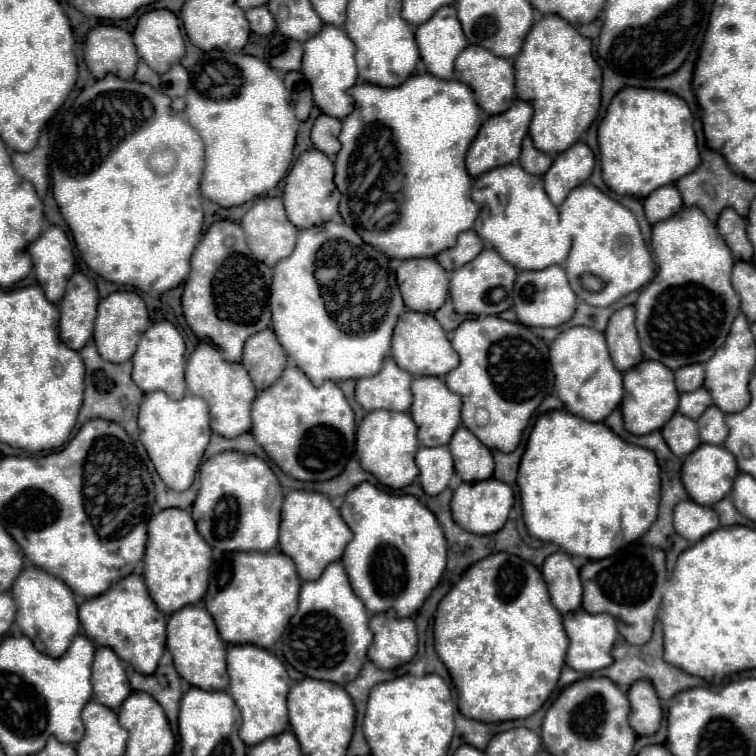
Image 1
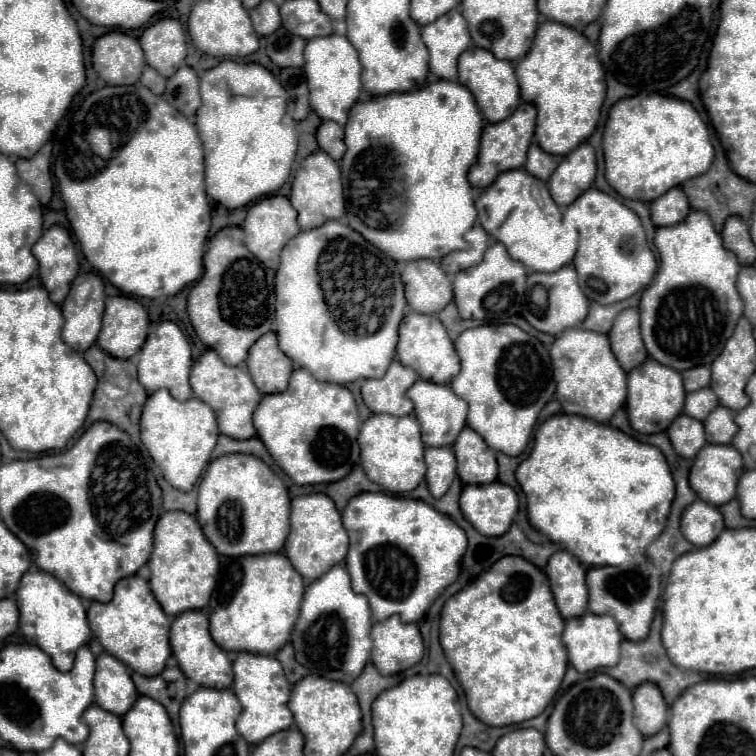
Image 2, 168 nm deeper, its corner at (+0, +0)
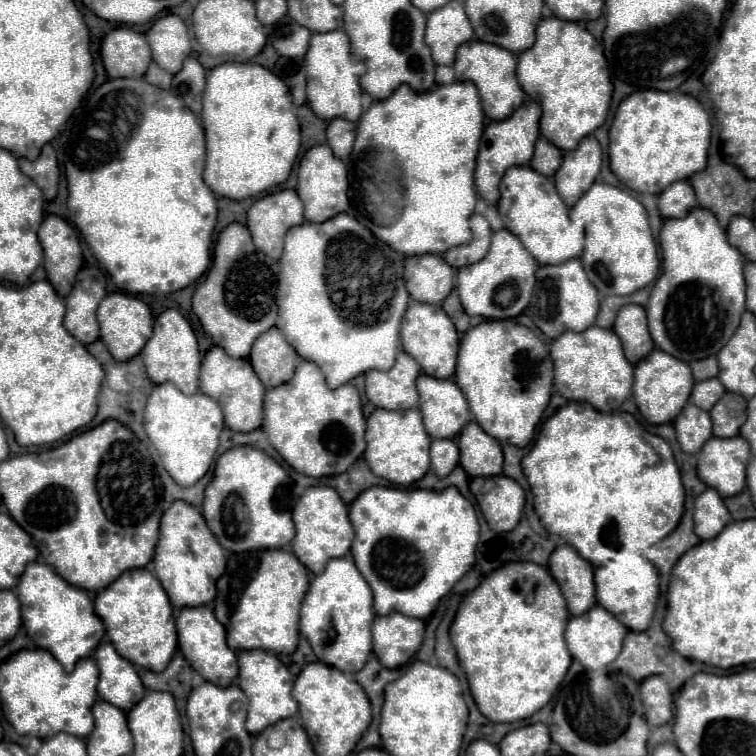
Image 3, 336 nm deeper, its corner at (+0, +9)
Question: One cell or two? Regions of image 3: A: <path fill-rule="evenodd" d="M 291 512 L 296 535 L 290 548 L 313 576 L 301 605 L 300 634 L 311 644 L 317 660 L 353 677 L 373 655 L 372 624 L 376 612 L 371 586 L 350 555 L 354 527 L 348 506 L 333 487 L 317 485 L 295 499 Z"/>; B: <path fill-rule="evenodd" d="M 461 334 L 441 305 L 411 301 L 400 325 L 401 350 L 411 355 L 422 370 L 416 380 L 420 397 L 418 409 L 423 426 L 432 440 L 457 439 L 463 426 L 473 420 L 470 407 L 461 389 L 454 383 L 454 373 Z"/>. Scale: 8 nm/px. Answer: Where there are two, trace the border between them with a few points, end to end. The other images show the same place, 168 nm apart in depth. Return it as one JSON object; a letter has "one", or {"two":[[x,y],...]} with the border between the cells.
{"A":{"two":[[349,555],[330,559],[324,569],[313,576]]},"B":{"two":[[422,374],[426,373],[430,376],[452,379]]}}

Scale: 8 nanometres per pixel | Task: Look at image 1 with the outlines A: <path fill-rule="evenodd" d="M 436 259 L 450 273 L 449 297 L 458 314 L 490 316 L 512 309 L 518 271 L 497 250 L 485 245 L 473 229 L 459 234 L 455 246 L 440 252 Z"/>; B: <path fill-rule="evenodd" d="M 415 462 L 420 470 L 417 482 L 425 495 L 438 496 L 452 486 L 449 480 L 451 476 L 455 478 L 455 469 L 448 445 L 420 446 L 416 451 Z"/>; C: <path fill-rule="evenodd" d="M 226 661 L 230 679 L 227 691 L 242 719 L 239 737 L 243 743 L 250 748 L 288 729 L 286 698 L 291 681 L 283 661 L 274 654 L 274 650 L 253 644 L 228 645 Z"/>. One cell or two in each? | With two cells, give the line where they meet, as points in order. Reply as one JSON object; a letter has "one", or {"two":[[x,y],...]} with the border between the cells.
{"A":{"two":[[486,245],[467,263],[455,268],[450,273]]},"B":"one","C":"one"}

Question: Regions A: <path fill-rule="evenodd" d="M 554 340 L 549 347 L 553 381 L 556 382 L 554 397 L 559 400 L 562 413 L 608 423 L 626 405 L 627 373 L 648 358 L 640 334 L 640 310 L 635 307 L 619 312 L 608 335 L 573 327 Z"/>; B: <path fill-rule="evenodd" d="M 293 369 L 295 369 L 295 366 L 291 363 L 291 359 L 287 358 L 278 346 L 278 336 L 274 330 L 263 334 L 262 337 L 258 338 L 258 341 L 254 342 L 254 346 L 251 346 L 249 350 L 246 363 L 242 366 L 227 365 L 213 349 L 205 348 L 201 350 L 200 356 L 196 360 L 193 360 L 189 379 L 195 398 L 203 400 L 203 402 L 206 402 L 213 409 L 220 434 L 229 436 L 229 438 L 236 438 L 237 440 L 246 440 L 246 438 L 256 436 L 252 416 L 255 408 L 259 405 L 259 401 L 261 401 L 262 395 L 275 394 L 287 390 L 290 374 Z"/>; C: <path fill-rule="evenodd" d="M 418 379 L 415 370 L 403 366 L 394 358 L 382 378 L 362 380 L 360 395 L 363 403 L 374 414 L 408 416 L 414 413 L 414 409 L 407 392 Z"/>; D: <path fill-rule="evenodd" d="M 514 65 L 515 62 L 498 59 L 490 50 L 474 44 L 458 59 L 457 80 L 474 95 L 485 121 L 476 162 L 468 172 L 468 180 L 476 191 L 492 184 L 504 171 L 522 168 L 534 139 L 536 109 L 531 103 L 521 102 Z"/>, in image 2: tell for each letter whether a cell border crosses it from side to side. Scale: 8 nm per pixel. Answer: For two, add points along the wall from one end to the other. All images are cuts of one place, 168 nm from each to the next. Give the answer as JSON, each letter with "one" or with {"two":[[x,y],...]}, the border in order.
{"A":{"two":[[608,335],[610,350],[626,373]]},"B":{"two":[[245,365],[251,381],[262,394]]},"C":"one","D":{"two":[[520,101],[509,116],[500,121],[485,123]]}}

